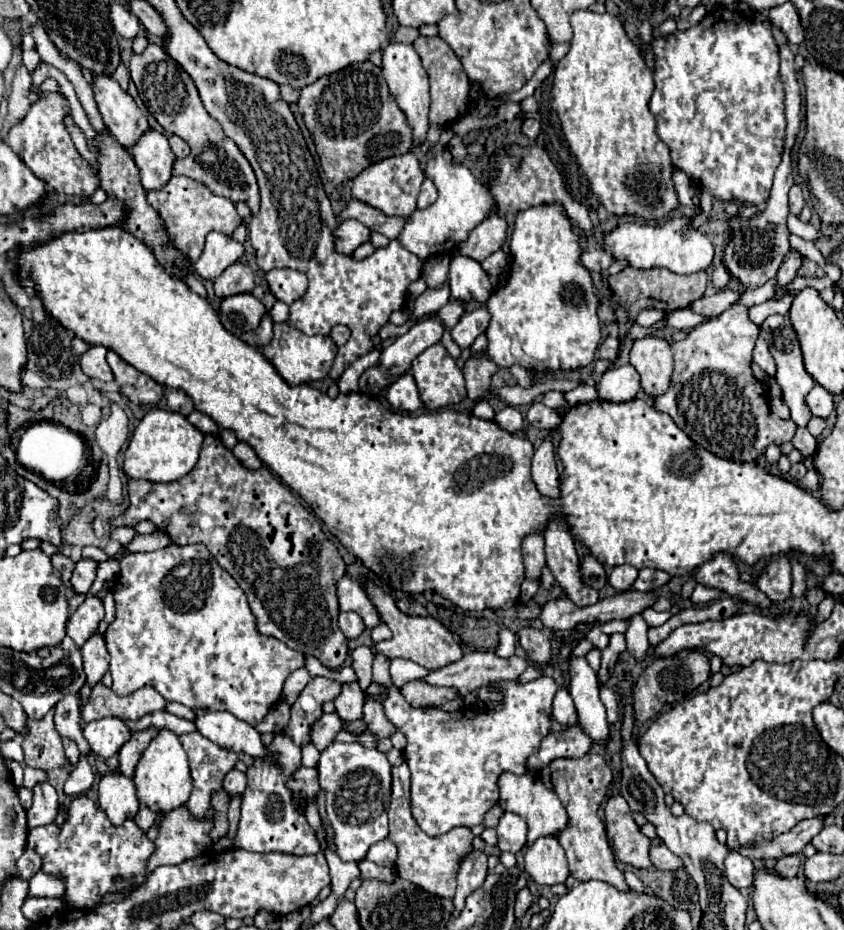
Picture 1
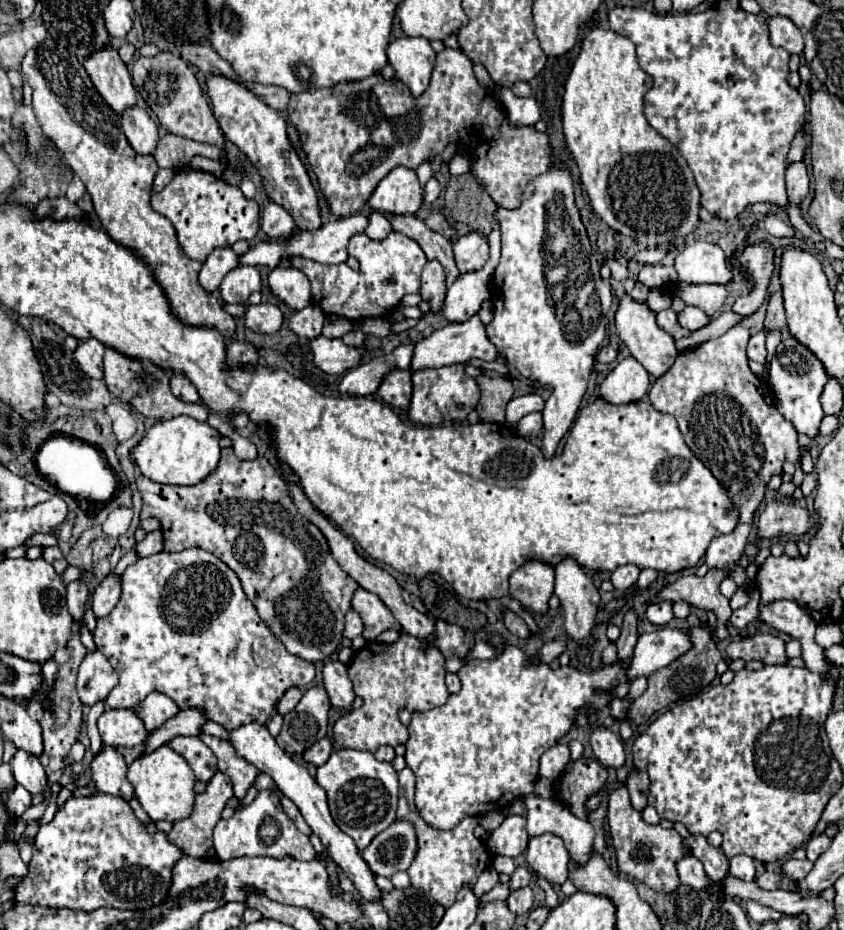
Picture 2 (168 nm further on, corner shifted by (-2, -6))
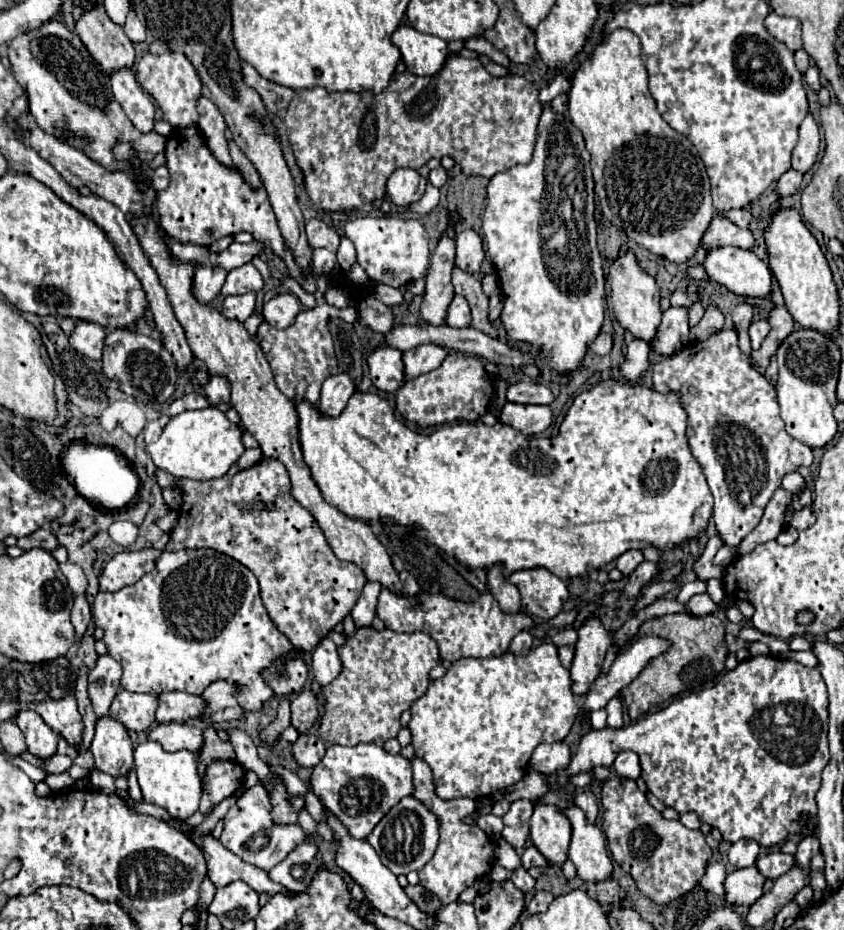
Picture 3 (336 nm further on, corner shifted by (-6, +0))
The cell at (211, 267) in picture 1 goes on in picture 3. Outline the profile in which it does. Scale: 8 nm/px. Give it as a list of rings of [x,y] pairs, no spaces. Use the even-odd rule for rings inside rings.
[[[198,266],[194,274],[194,296],[204,304],[212,302],[220,294],[226,274],[228,272],[218,266]]]

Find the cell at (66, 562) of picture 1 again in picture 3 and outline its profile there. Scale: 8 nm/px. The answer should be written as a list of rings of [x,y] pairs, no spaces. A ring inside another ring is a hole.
[[[40,528],[38,532],[34,532],[34,534],[26,536],[26,538],[22,538],[20,544],[22,544],[24,550],[30,550],[30,548],[44,548],[44,550],[48,550],[48,552],[52,552],[52,550],[56,550],[56,548],[60,546],[58,538],[56,538],[52,532],[42,530],[42,528]]]

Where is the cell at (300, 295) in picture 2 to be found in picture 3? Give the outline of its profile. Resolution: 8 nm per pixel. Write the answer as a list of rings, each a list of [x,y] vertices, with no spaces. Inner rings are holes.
[[[182,128],[170,132],[166,140],[166,166],[170,170],[170,184],[166,190],[158,192],[156,208],[160,214],[160,226],[168,236],[184,244],[210,246],[224,236],[250,232],[256,240],[266,242],[272,252],[286,264],[290,278],[294,278],[306,292],[316,292],[318,276],[312,266],[308,270],[300,268],[296,256],[288,250],[266,190],[248,186],[238,170],[228,170],[222,166],[206,148],[204,136],[198,128]]]

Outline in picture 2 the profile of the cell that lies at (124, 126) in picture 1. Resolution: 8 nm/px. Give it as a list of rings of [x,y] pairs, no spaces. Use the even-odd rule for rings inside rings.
[[[112,44],[106,46],[106,50],[98,50],[98,54],[86,58],[84,68],[90,74],[100,96],[116,114],[122,114],[124,108],[136,104],[132,76]]]

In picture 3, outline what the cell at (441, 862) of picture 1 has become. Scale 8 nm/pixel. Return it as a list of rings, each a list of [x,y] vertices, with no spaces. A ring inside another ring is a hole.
[[[416,756],[410,760],[410,764],[412,764],[412,784],[414,784],[412,796],[416,800],[420,800],[434,816],[438,816],[438,822],[440,822],[438,848],[436,848],[432,860],[418,872],[420,886],[424,886],[432,894],[436,894],[442,900],[442,904],[450,904],[450,902],[456,902],[458,896],[468,886],[472,886],[478,878],[486,876],[492,870],[494,842],[490,840],[490,836],[484,830],[480,830],[476,824],[468,822],[468,818],[476,812],[474,800],[470,800],[470,798],[458,798],[458,800],[448,800],[448,802],[438,800],[438,796],[434,796],[430,766],[424,760],[418,760]]]

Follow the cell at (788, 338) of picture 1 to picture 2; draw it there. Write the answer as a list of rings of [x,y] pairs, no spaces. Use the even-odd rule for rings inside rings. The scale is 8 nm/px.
[[[788,336],[778,344],[770,364],[770,388],[774,394],[774,404],[778,406],[780,414],[792,422],[798,434],[806,434],[810,438],[818,436],[818,426],[820,420],[824,418],[820,394],[826,382],[828,382],[828,374],[822,362],[796,338]]]

